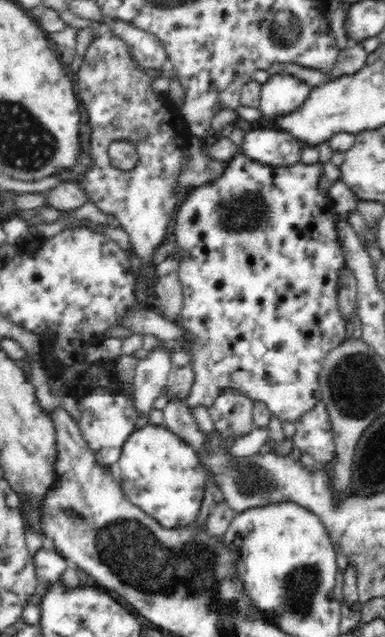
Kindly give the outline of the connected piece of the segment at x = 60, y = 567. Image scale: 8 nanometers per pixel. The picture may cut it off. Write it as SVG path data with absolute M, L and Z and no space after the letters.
M47 544L38 549L31 559L40 587L58 583L67 569L67 561Z

